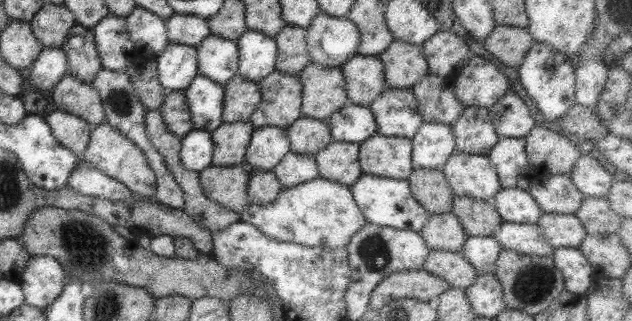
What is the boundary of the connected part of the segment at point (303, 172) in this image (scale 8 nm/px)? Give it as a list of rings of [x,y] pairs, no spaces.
[[[288,152],[273,167],[273,174],[280,182],[282,189],[319,177],[315,159],[309,155]]]

